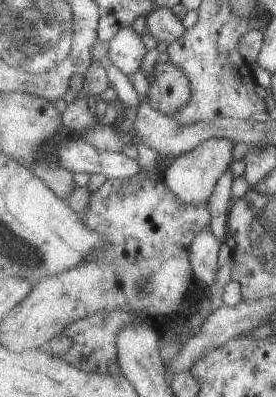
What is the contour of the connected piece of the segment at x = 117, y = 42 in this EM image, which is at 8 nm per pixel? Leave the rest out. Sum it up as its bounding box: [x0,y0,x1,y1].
[109,25,146,76]

